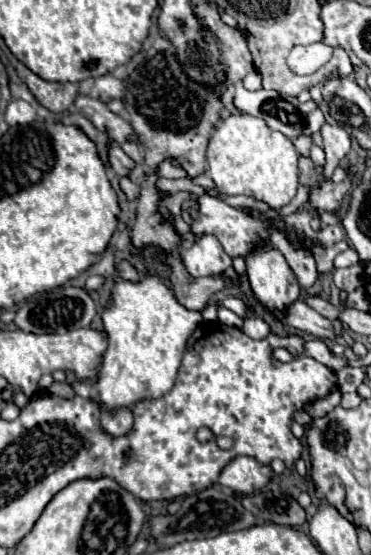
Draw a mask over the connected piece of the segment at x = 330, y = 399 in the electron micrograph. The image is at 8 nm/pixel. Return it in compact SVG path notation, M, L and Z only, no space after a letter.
M334 391L334 393L330 393L328 397L324 397L324 399L318 399L310 405L306 405L305 412L309 414L312 418L324 417L326 413L330 413L334 407L338 407L338 403L340 403L340 391Z

